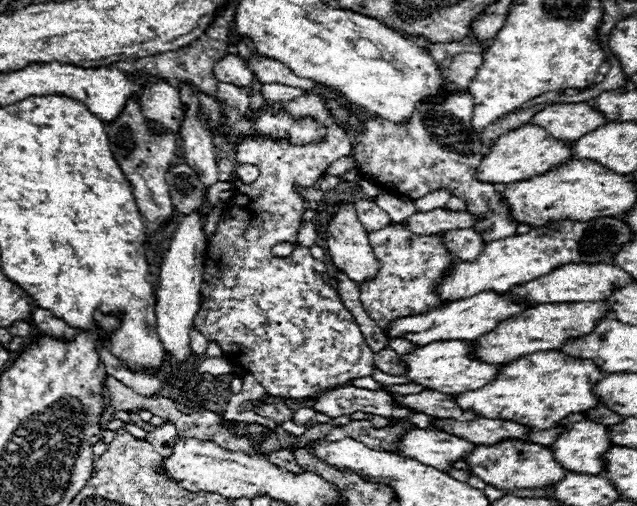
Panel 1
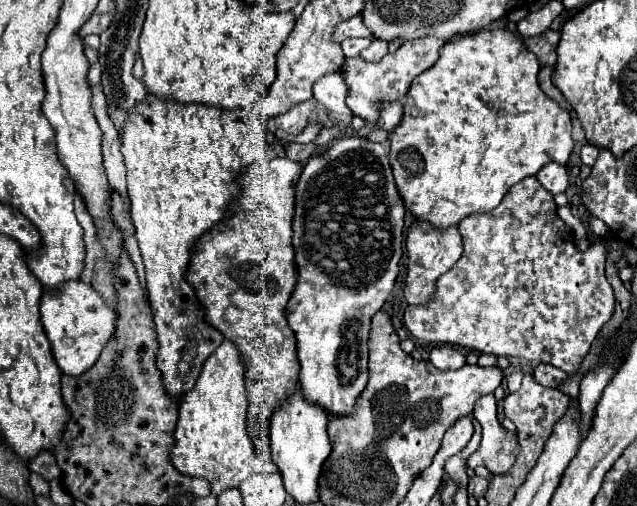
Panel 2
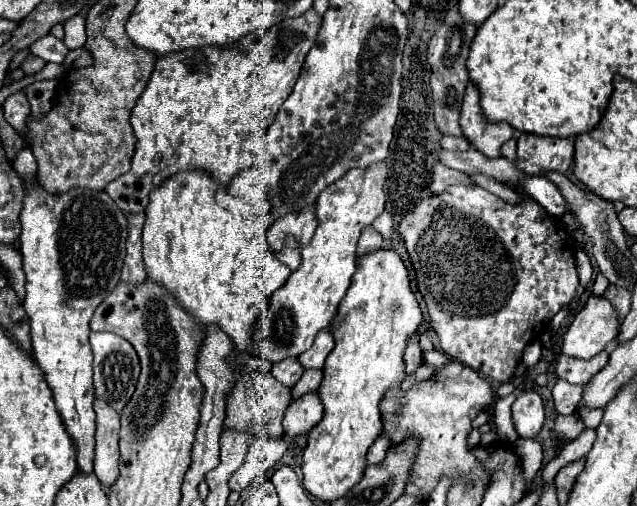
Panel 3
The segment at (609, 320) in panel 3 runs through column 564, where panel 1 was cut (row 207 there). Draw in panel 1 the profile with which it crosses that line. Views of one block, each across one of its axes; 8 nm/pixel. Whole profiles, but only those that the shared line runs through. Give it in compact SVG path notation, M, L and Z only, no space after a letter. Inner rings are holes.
M338 202L334 206L332 220L328 222L328 238L326 238L326 250L338 270L348 274L352 280L362 284L366 278L372 278L378 272L378 260L374 258L374 252L368 242L368 232L360 224L356 216L356 208L352 202Z

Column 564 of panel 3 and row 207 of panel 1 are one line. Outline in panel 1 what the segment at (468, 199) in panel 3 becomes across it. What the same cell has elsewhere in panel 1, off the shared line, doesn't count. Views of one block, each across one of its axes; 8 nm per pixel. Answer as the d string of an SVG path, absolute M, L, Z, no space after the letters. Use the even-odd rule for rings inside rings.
M302 94L290 102L268 102L264 104L264 108L270 108L270 110L284 110L288 112L292 118L304 118L304 116L310 116L314 118L318 124L324 124L326 126L326 136L322 142L312 142L312 144L306 144L306 146L294 146L288 142L288 138L280 138L280 140L272 140L268 136L258 136L258 134L252 134L252 136L246 136L234 150L236 150L236 162L238 164L252 164L252 166L258 166L260 170L260 176L256 178L256 182L252 184L236 184L234 188L234 196L230 200L230 208L226 206L226 212L224 212L224 220L218 224L218 230L216 234L212 234L208 238L208 250L206 250L206 256L204 256L204 284L200 288L200 294L202 294L202 304L200 304L200 312L196 314L196 320L194 320L194 326L208 338L208 340L214 340L216 344L222 346L222 350L228 354L228 360L236 366L242 366L246 372L250 372L264 388L268 394L272 396L282 396L282 398L312 398L324 390L330 390L330 388L336 388L336 386L344 386L348 384L348 380L354 380L354 378L360 378L360 376L370 376L372 370L374 370L374 362L372 362L372 350L370 346L366 344L356 320L352 318L352 314L348 312L348 308L344 306L344 302L340 300L338 292L324 280L324 274L326 274L326 264L322 260L316 260L312 254L310 254L310 248L306 246L300 246L296 244L296 234L298 234L298 226L302 222L302 212L306 210L306 202L296 194L294 190L294 184L300 184L300 186L314 186L314 182L326 174L326 168L338 160L338 158L344 158L352 152L352 136L334 120L334 116L330 114L330 110L324 106L322 98L320 96L314 96L314 94ZM280 242L292 242L296 244L296 248L292 250L290 256L286 258L276 258L270 254L270 248L274 244L280 244Z

